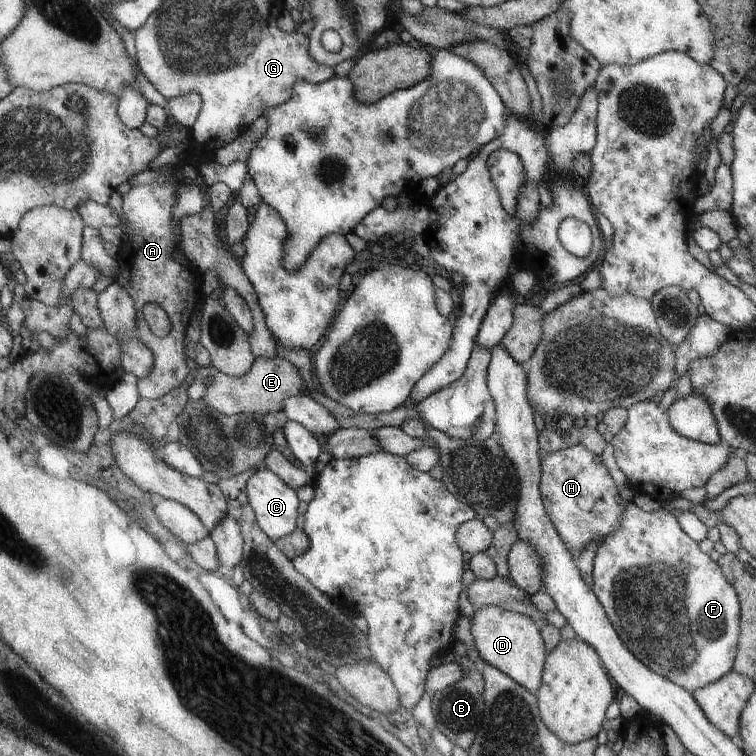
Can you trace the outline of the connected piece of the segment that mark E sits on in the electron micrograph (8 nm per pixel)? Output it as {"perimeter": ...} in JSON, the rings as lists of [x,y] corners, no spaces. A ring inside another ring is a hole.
{"perimeter":[[[256,356],[252,368],[244,376],[216,374],[214,382],[206,387],[203,398],[208,406],[226,416],[239,413],[276,414],[284,408],[286,398],[300,395],[300,390],[302,378],[292,362],[278,356],[274,358]]]}

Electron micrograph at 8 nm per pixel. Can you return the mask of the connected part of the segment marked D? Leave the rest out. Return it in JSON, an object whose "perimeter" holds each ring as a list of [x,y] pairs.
{"perimeter":[[[482,606],[475,611],[471,619],[471,632],[480,658],[510,675],[510,678],[536,695],[545,670],[545,658],[548,656],[540,624],[529,616],[504,610],[500,606]]]}

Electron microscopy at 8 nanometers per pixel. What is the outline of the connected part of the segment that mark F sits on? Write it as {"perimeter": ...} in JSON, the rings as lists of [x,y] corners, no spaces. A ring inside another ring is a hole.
{"perimeter":[[[633,501],[624,508],[622,528],[606,536],[594,559],[594,594],[605,607],[622,642],[650,670],[691,693],[733,670],[741,638],[741,601],[721,565],[700,550],[680,526],[677,518],[663,508],[647,512]]]}

